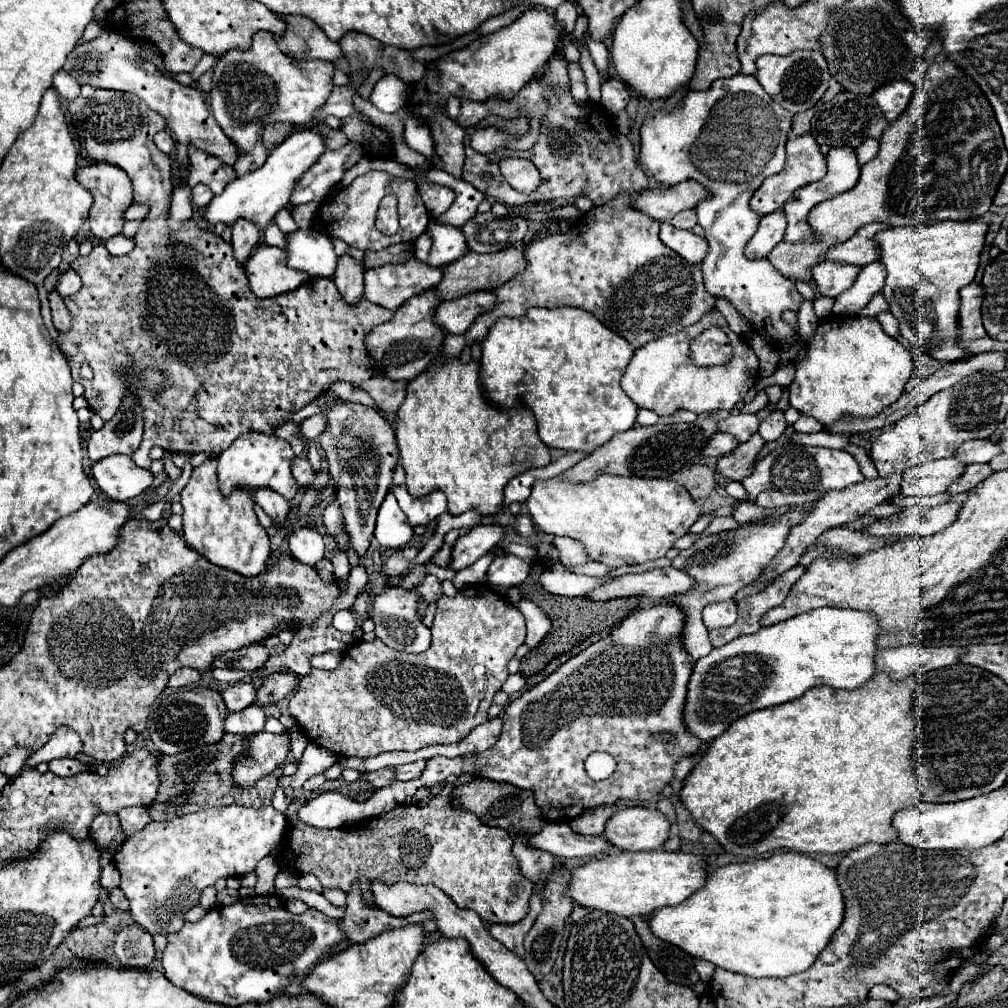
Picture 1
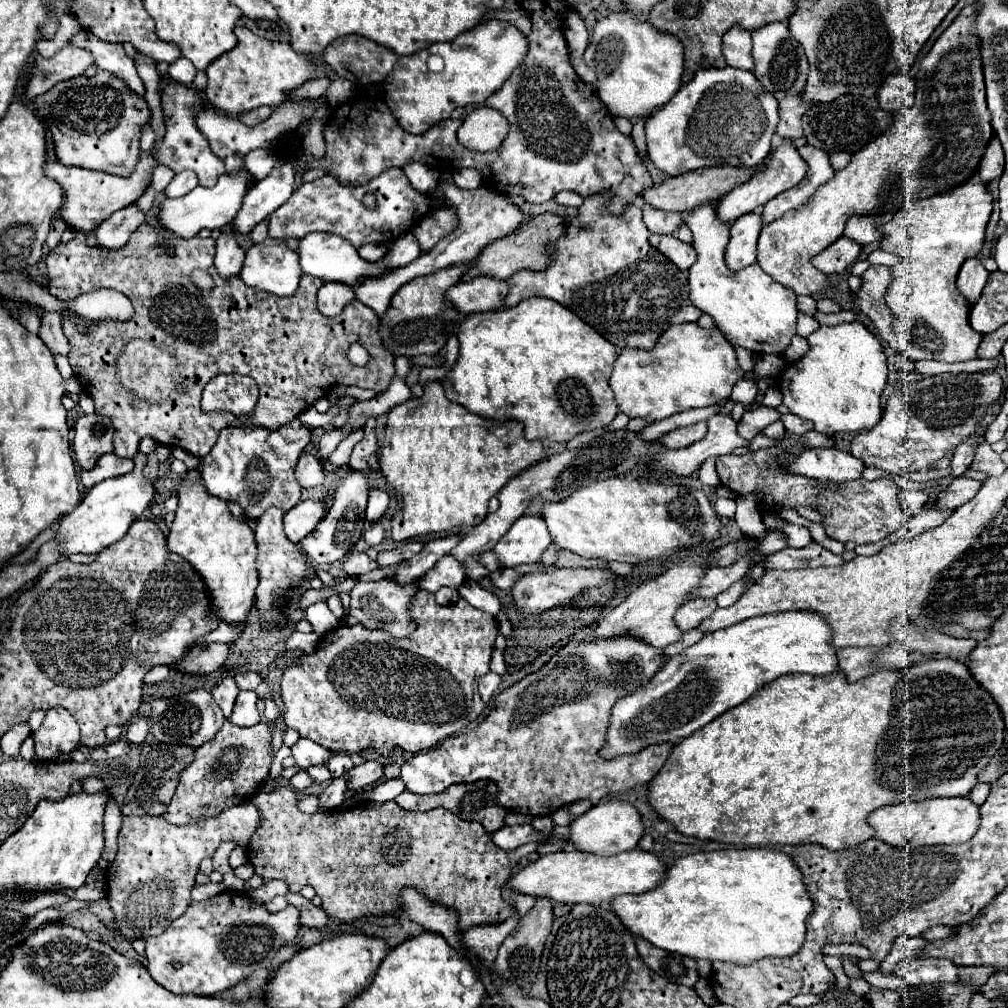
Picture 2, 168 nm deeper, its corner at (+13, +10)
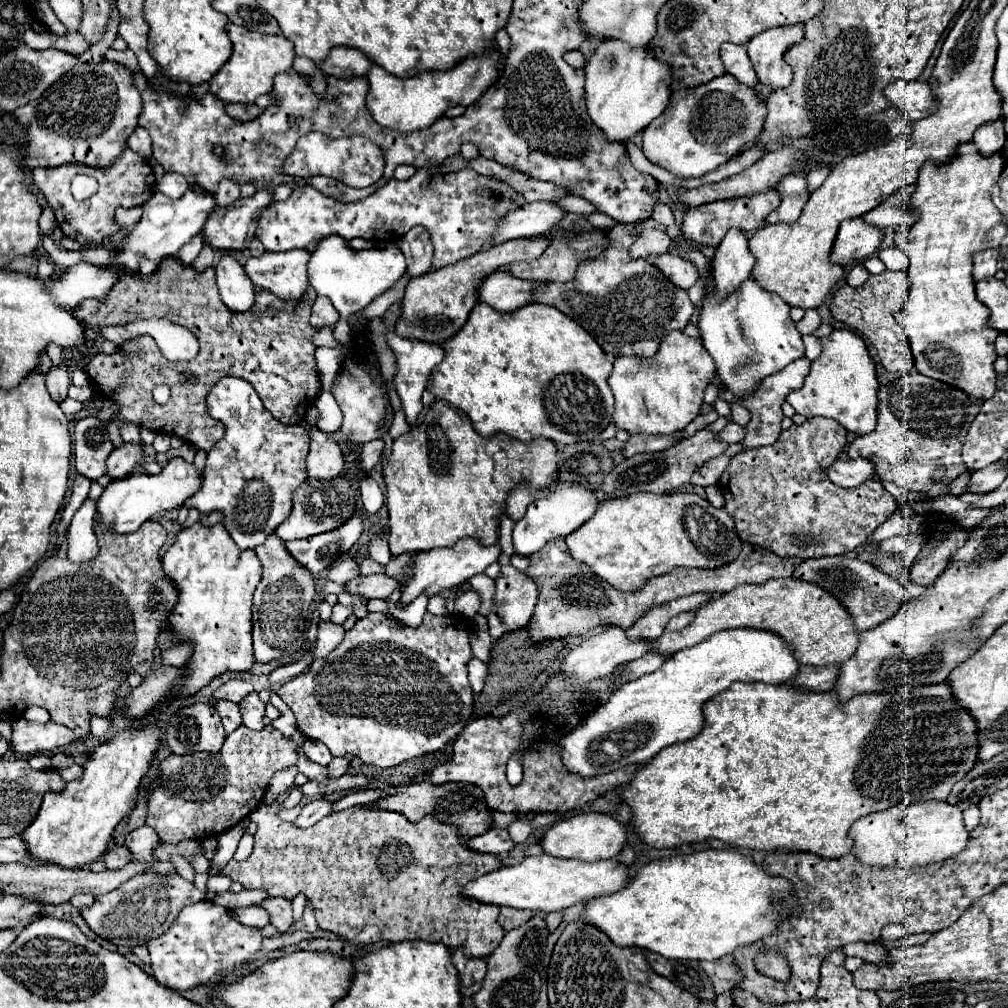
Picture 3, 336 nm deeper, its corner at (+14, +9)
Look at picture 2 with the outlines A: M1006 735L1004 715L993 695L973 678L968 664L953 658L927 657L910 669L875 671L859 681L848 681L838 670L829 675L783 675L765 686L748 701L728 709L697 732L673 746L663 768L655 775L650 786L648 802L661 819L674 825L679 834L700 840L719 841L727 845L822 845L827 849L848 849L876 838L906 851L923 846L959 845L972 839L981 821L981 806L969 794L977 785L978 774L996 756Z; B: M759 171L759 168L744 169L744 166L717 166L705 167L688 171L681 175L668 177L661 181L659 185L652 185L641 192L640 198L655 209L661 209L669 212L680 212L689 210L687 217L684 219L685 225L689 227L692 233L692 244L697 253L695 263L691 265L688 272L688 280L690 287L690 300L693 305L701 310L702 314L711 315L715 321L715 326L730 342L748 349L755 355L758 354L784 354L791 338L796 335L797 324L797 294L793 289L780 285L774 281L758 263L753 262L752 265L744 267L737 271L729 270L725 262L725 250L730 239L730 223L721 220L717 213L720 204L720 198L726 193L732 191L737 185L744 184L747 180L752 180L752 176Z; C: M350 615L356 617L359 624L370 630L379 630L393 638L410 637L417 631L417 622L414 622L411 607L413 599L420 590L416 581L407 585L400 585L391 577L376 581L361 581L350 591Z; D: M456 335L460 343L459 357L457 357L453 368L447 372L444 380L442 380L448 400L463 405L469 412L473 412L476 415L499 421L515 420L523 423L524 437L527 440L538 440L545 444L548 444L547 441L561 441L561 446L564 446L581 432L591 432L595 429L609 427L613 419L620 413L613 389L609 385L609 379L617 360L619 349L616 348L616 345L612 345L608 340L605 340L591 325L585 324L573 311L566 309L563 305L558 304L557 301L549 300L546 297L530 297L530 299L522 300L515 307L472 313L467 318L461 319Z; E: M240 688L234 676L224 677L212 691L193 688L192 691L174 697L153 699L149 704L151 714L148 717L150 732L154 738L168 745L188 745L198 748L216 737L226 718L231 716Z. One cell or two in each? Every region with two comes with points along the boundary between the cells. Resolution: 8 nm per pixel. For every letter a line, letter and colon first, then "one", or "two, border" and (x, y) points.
A: two, border (968, 795), (903, 800), (879, 806), (867, 817), (867, 821), (872, 826), (874, 837)
B: two, border (719, 200), (709, 200), (706, 203), (697, 204), (689, 210)
C: one
D: one
E: two, border (210, 691), (212, 699), (226, 717)

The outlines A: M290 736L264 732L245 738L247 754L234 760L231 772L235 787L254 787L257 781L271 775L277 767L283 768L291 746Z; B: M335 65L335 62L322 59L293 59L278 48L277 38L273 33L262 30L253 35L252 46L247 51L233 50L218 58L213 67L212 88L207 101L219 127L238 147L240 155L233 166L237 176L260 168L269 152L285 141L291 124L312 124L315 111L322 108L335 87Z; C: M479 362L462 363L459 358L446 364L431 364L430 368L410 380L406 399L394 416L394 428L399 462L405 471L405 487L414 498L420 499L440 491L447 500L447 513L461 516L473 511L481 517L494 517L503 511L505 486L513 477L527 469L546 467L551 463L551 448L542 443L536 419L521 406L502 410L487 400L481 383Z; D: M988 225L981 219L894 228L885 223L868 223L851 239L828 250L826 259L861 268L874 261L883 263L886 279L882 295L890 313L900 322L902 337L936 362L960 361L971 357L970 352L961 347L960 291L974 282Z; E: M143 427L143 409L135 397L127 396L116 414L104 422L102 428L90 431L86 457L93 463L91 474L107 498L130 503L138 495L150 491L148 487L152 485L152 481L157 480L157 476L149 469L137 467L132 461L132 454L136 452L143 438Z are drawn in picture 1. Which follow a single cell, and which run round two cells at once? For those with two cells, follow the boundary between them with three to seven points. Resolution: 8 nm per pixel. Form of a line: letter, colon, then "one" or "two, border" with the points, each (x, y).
A: one
B: two, border (291, 123), (285, 121), (269, 122), (263, 128), (260, 140), (269, 151)
C: one
D: two, border (888, 227), (880, 230), (875, 236), (880, 253), (879, 260)
E: two, border (131, 456), (120, 453), (111, 454), (93, 463)

